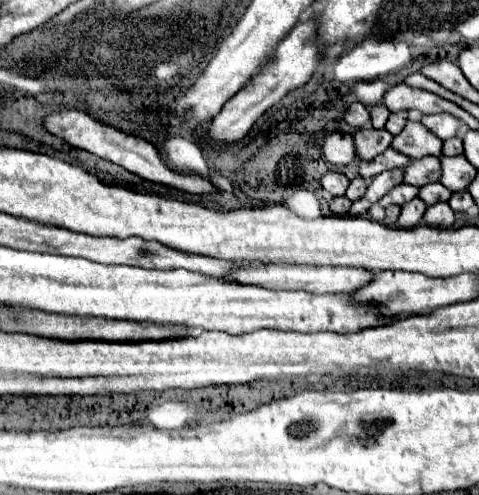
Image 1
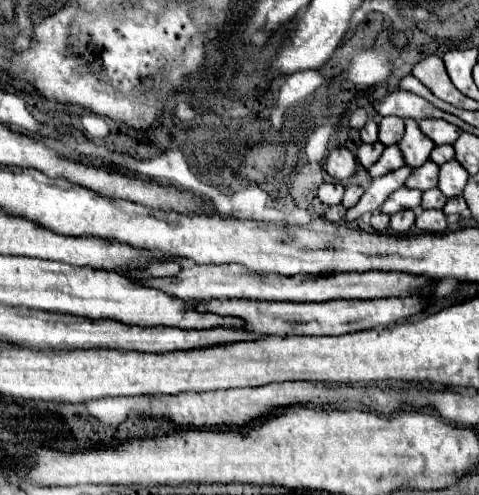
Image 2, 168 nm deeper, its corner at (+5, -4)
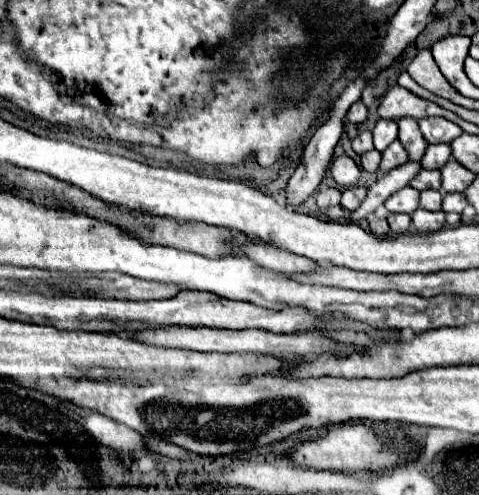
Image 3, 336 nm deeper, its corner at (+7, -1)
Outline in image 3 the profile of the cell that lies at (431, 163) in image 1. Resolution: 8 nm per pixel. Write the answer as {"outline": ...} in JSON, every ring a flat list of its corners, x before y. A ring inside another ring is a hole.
{"outline":[[422,169,412,181,410,181,410,187,418,189,418,191,426,191,426,189,440,189,440,171,428,171,428,169]]}

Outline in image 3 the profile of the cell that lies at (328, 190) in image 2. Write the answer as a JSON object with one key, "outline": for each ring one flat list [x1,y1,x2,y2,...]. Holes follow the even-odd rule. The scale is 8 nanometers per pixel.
{"outline":[[322,187,322,189,316,193,316,201,318,201,318,207,320,207,320,209,334,207,334,205,340,203,340,191,338,191,338,189,330,189,330,187]]}

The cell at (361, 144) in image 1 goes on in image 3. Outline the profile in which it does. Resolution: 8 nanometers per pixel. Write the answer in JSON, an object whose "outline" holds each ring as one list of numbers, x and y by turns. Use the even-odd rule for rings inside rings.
{"outline":[[372,149,372,151,368,151,368,153,364,153,364,155,362,155,362,167,364,167,366,171,374,173,374,171,378,171,378,165,380,165,380,159,382,159,380,151]]}

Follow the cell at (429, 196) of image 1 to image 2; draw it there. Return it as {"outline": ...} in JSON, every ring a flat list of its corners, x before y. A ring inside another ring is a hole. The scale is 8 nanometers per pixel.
{"outline":[[430,188,422,194,420,208,424,208,424,210,426,208,444,208,444,204,446,204,446,196,438,188]]}

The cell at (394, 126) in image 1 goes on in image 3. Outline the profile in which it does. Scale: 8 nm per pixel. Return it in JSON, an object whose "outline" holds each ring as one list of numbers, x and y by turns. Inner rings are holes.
{"outline":[[380,119,372,135,374,135,374,149,384,151,398,137,398,125,392,119]]}

